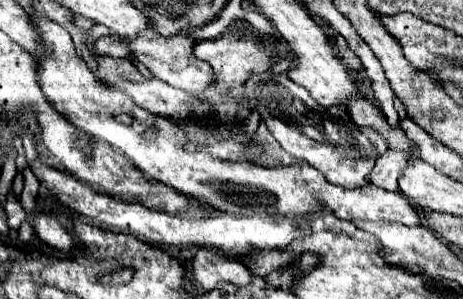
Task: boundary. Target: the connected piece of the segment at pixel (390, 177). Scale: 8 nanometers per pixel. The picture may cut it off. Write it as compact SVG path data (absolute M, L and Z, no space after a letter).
M387 151L383 153L377 163L375 169L369 175L369 181L377 187L383 187L387 191L397 191L397 181L403 173L403 169L409 163L409 153L399 153L399 151Z

